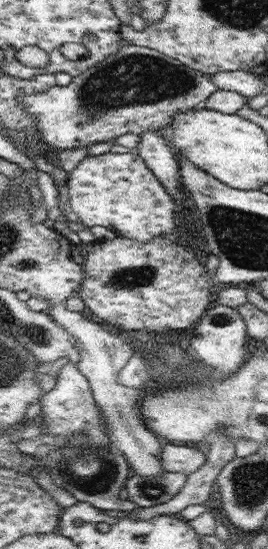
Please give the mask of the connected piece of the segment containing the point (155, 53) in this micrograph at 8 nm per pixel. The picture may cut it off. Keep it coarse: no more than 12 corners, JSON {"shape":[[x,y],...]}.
{"shape":[[125,45],[19,104],[56,148],[159,132],[210,76]]}

